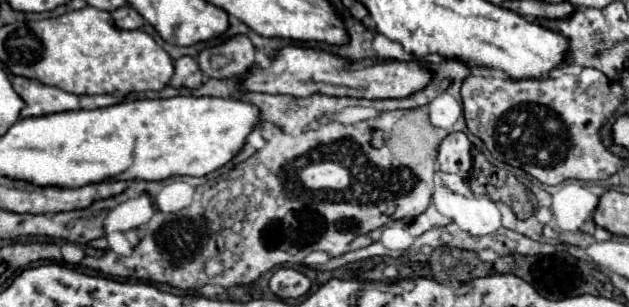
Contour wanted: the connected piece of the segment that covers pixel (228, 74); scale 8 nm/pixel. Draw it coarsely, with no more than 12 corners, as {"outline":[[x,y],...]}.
{"outline":[[232,36],[196,56],[210,78],[230,80],[254,64],[248,36]]}

